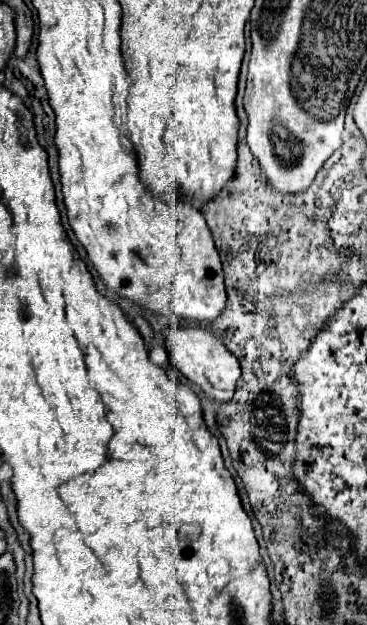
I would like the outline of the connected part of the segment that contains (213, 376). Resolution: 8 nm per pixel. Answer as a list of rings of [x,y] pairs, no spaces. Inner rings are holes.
[[[167,326],[163,330],[165,350],[169,354],[169,362],[177,366],[193,384],[197,384],[209,398],[213,398],[217,404],[229,402],[235,394],[237,380],[241,378],[241,368],[237,364],[237,358],[225,348],[219,336],[215,336],[209,330],[203,328],[183,328],[183,326]]]

